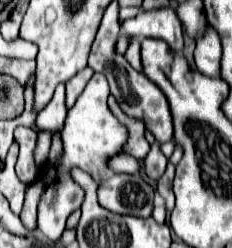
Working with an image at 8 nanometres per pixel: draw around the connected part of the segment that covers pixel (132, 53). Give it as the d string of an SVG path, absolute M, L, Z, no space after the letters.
M130 38L128 50L124 52L124 58L132 64L132 68L142 72L142 64L140 64L140 40L138 38Z

